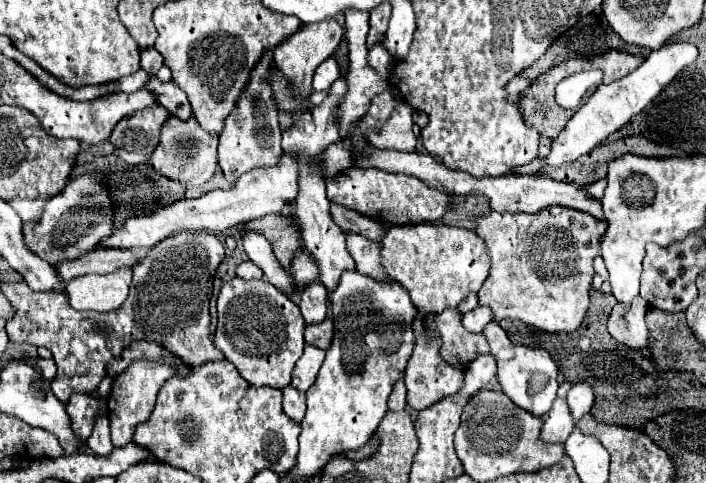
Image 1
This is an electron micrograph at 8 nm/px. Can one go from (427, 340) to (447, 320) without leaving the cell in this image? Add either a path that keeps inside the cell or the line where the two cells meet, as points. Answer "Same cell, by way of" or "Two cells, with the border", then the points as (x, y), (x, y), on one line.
Two cells, with the border (426, 325), (431, 327), (441, 337), (442, 346), (440, 353), (442, 359), (451, 364), (451, 366), (465, 371)

